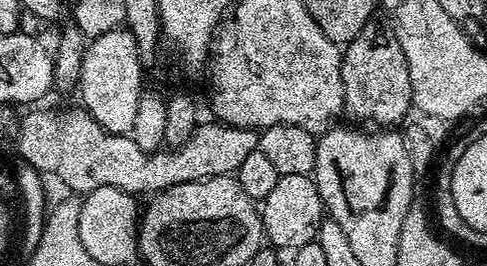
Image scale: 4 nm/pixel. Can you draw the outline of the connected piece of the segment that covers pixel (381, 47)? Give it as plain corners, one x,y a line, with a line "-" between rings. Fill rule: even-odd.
376,23
367,24
364,29
353,38
352,41
348,41
345,48
341,53
341,60
339,66
341,67
341,83
343,84
343,103
346,112
360,113
367,121
372,121
372,126
375,127
395,127
399,120
406,115
407,112
412,112
413,106
411,103
411,80
409,79
409,67
407,66
407,60
405,55
401,51
401,43
397,43
397,35
391,30
390,24
382,23
383,25
375,25

